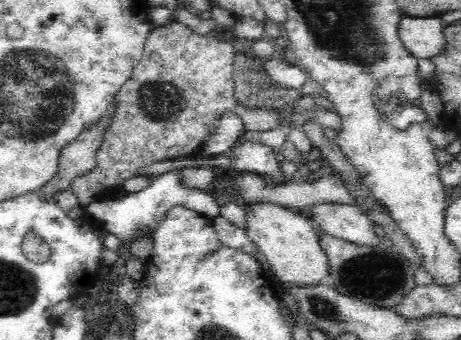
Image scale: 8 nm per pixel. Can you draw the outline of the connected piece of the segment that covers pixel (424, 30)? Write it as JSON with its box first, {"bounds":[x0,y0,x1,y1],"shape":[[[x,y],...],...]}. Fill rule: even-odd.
{"bounds":[400,17,445,59],"shape":[[[410,17],[400,19],[400,40],[418,59],[431,59],[445,51],[444,20],[438,17]]]}

